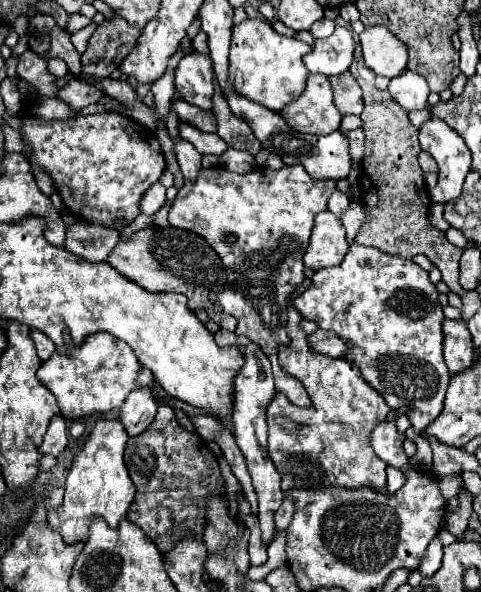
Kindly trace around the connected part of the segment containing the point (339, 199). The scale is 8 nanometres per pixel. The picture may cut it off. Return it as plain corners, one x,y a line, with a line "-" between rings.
336,189
336,191
332,193
330,201
328,201
328,209
330,209
334,215
338,215
338,217
348,209
348,205
350,205
350,199
348,199
340,189

